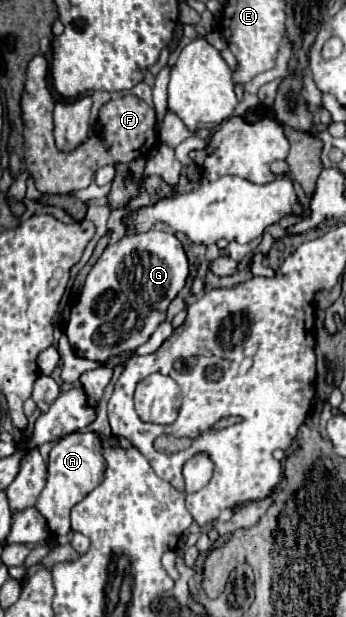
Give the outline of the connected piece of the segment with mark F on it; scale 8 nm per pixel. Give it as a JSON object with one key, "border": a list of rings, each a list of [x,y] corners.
{"border":[[[35,56],[27,68],[25,90],[21,96],[23,110],[23,136],[25,136],[25,164],[31,172],[35,186],[41,194],[71,194],[75,190],[87,188],[97,172],[97,168],[117,162],[131,162],[137,156],[147,156],[155,142],[155,110],[147,106],[141,98],[127,94],[123,98],[107,102],[99,110],[99,122],[103,124],[101,136],[91,136],[73,152],[59,152],[53,140],[53,94],[49,90],[49,66],[43,56]]]}

